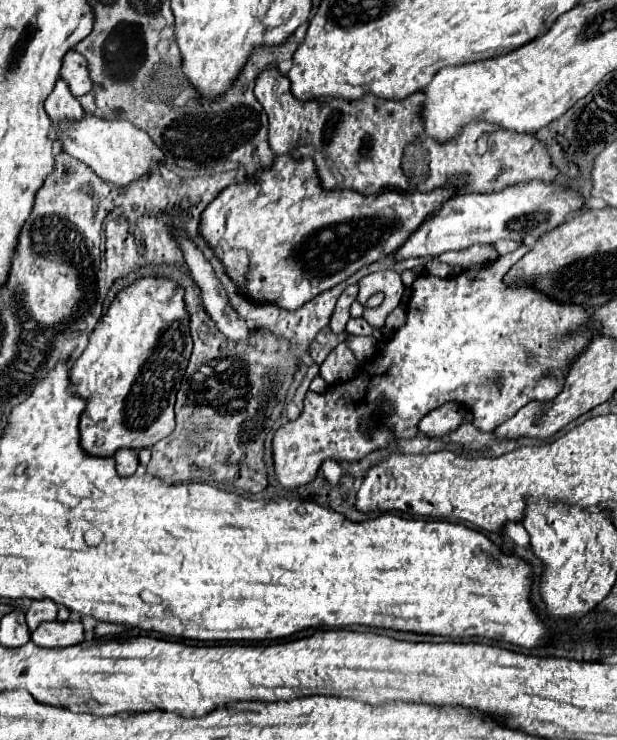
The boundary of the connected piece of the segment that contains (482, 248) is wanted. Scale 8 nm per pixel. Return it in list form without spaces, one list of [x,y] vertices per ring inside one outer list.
[[[473,245],[469,249],[449,251],[439,257],[439,261],[449,263],[449,265],[461,265],[463,269],[479,269],[481,265],[495,259],[497,259],[497,253],[491,245]]]

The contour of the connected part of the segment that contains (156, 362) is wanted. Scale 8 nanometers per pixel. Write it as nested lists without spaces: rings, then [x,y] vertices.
[[[141,277],[135,279],[129,287],[125,287],[123,291],[117,293],[117,297],[111,301],[107,313],[101,317],[99,325],[95,327],[95,331],[91,333],[89,345],[83,351],[83,355],[75,361],[73,369],[71,369],[71,385],[73,391],[87,399],[87,409],[81,415],[81,447],[89,453],[89,455],[99,455],[99,457],[111,457],[117,449],[129,447],[129,449],[143,449],[143,447],[151,447],[155,445],[159,439],[163,439],[165,435],[169,435],[175,429],[175,413],[173,413],[173,405],[175,405],[175,395],[179,391],[181,379],[185,375],[189,357],[191,357],[191,349],[193,349],[193,341],[191,341],[191,333],[189,333],[189,313],[185,309],[185,299],[183,299],[183,287],[179,287],[173,279],[167,277]]]

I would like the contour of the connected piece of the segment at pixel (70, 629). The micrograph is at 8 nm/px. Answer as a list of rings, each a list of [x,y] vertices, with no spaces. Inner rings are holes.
[[[49,621],[41,623],[33,633],[31,641],[39,647],[71,647],[77,645],[85,639],[83,635],[83,625],[77,621]]]

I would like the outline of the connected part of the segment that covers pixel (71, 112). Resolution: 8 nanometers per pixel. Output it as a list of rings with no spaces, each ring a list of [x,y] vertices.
[[[59,77],[51,95],[45,101],[45,111],[53,121],[61,121],[61,119],[81,119],[83,117],[83,107],[79,103],[77,97],[71,95],[67,83]]]

